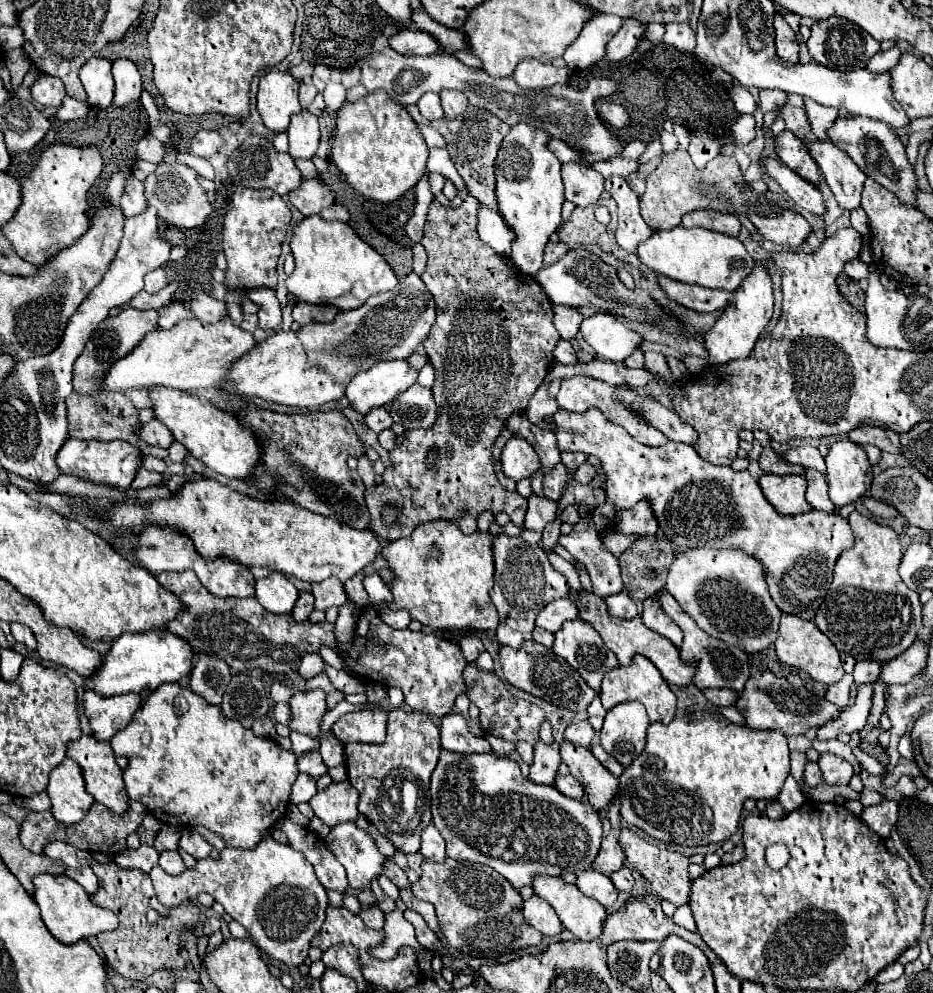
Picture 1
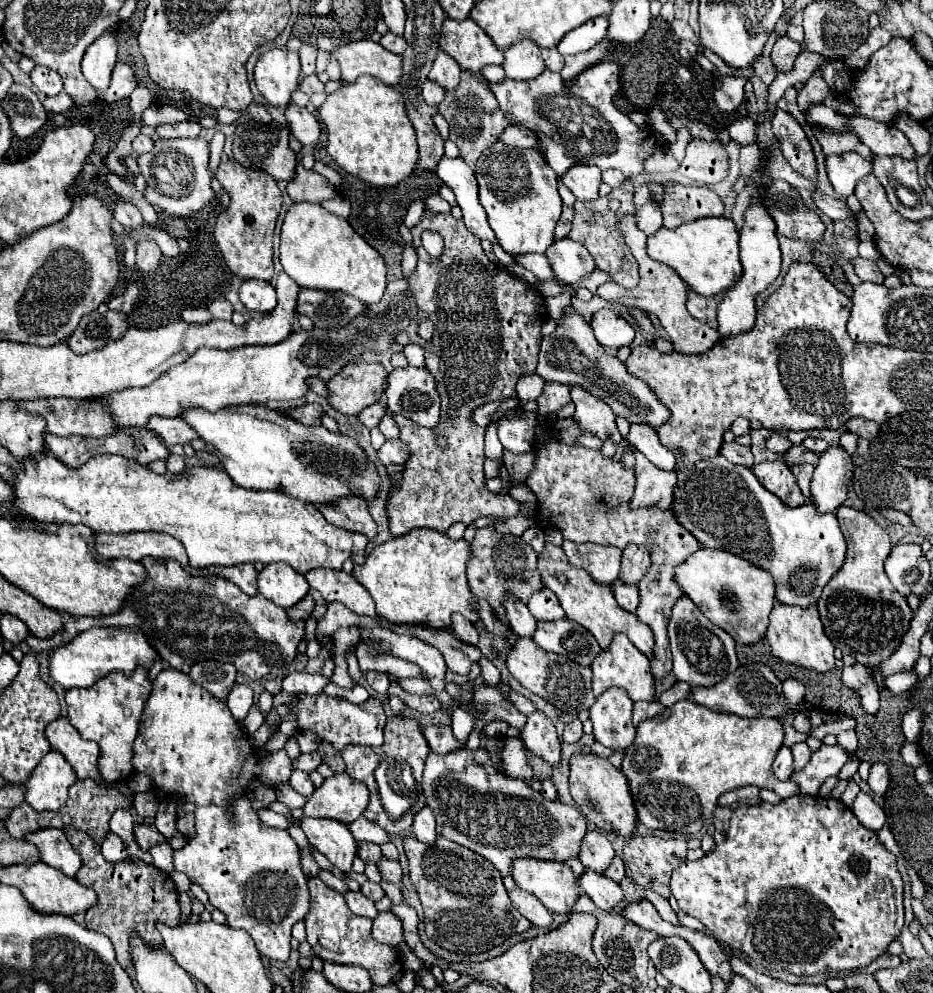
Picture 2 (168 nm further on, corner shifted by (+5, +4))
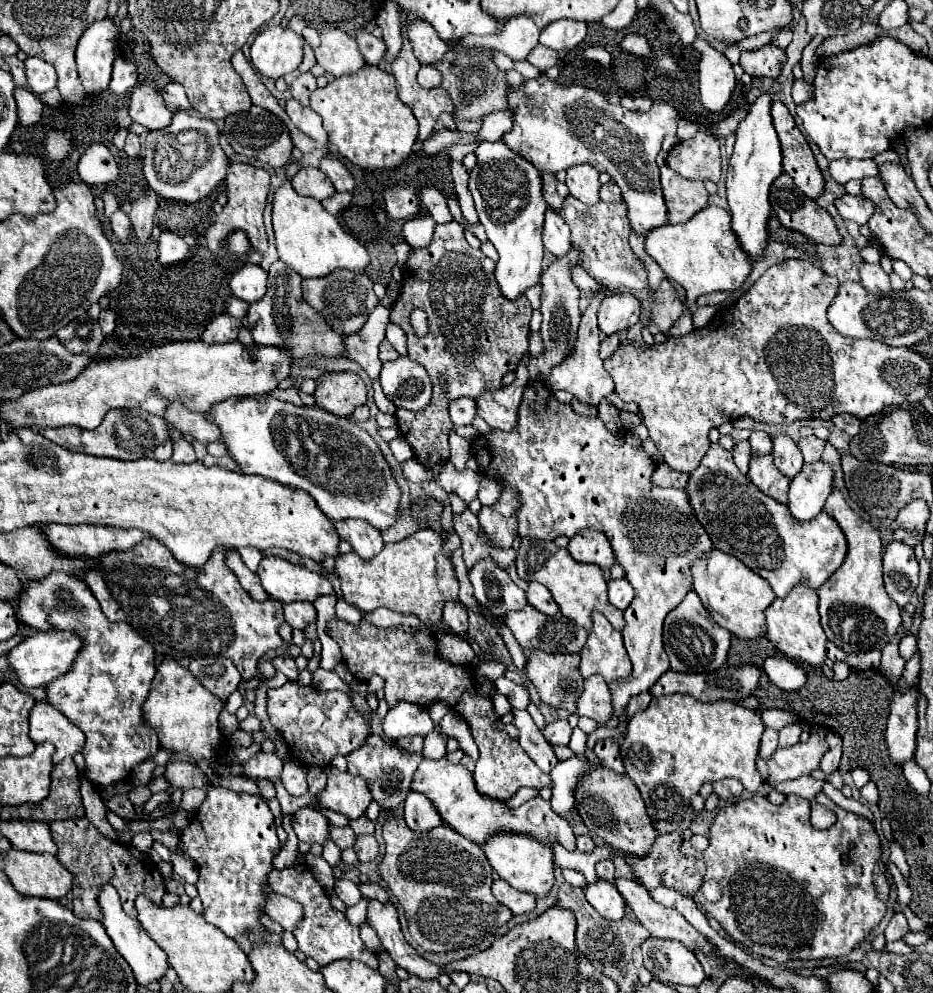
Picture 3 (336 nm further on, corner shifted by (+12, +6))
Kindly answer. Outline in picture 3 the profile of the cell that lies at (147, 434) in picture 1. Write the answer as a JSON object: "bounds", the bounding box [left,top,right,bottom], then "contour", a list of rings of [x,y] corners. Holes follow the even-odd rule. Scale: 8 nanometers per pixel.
{"bounds":[163,404,221,444],"contour":[[[171,404],[171,406],[167,406],[163,418],[173,430],[179,430],[181,434],[187,434],[193,440],[199,440],[203,444],[221,440],[217,426],[213,422],[207,422],[205,414],[201,414],[201,412],[191,412],[185,406]]]}

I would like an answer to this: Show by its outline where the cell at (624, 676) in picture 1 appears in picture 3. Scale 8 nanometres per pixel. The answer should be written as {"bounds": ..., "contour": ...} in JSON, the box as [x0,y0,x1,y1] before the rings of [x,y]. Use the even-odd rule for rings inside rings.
{"bounds":[579,614,633,682],"contour":[[[593,614],[593,628],[583,646],[579,670],[583,678],[599,674],[607,682],[631,676],[633,666],[623,646],[623,636],[607,622],[607,618],[603,618],[603,614]]]}

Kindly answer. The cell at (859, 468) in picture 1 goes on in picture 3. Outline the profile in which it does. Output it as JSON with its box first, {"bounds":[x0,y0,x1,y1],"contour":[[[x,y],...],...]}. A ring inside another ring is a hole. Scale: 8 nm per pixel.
{"bounds":[789,460,833,520],"contour":[[[817,460],[813,464],[805,464],[803,470],[791,480],[789,488],[789,504],[793,518],[797,520],[811,520],[815,518],[829,498],[833,490],[833,470],[827,462]]]}

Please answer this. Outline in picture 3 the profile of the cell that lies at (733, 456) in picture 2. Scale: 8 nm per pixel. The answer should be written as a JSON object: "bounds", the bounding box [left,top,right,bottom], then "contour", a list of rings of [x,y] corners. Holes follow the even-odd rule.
{"bounds":[733,440,751,474],"contour":[[[741,440],[735,444],[733,448],[733,460],[737,464],[737,468],[745,474],[747,468],[749,468],[749,460],[751,460],[751,446],[747,440]]]}

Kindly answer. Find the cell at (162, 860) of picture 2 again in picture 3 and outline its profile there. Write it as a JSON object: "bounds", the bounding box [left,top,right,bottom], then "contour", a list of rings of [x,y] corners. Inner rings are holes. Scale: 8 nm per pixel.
{"bounds":[131,834,153,852],"contour":[[[135,834],[133,840],[131,840],[131,844],[133,844],[139,852],[149,852],[151,846],[153,846],[153,838],[151,838],[151,834]]]}

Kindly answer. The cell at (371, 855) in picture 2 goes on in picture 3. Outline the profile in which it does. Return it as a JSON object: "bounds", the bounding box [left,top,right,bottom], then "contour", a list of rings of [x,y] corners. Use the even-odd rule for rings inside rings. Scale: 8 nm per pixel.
{"bounds":[331,826,355,850],"contour":[[[331,826],[331,840],[341,848],[341,850],[347,850],[347,848],[353,848],[355,846],[355,832],[345,826],[345,828],[337,828],[337,826]]]}

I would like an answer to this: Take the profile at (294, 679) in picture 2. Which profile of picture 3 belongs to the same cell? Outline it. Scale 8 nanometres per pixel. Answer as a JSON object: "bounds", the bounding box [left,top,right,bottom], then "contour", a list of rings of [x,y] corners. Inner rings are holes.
{"bounds":[271,656,299,682],"contour":[[[291,656],[275,658],[271,664],[275,666],[275,670],[277,670],[277,672],[283,672],[291,682],[297,682],[297,678],[299,678],[299,668],[295,666],[295,660],[293,660]]]}

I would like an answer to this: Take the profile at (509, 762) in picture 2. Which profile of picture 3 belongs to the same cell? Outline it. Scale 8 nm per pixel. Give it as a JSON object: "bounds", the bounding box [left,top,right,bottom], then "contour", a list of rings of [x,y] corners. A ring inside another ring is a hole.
{"bounds":[327,618,551,800],"contour":[[[337,618],[331,620],[327,628],[329,628],[329,636],[341,646],[343,660],[355,678],[369,680],[371,674],[377,674],[385,680],[385,698],[389,708],[401,700],[419,704],[419,706],[429,706],[433,698],[441,698],[443,702],[449,704],[449,708],[459,712],[469,722],[473,740],[479,748],[479,760],[473,774],[481,794],[507,800],[523,786],[531,786],[531,788],[551,786],[549,774],[541,772],[535,766],[535,762],[527,758],[519,742],[511,738],[505,730],[495,728],[497,716],[493,712],[493,702],[477,694],[475,690],[477,682],[473,676],[471,664],[455,666],[447,660],[435,658],[433,636],[429,636],[423,630],[421,634],[407,634],[403,630],[379,630],[377,626],[371,626],[369,622],[363,622],[363,620],[359,626],[347,626],[345,622],[339,622]]]}

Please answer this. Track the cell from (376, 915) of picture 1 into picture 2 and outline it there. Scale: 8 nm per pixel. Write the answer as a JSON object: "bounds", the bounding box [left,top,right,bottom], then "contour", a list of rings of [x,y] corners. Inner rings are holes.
{"bounds":[344,892,378,918],"contour":[[[346,892],[344,894],[348,908],[358,914],[358,916],[366,916],[366,918],[376,918],[378,912],[374,908],[374,902],[370,898],[366,898],[362,892]]]}

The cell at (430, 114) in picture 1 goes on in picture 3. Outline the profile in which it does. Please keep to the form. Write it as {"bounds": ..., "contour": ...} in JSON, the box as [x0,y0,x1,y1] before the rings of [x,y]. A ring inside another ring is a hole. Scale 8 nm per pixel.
{"bounds":[417,66,441,90],"contour":[[[421,66],[419,74],[417,74],[417,82],[421,84],[421,88],[431,90],[431,88],[441,86],[441,74],[435,66]]]}

